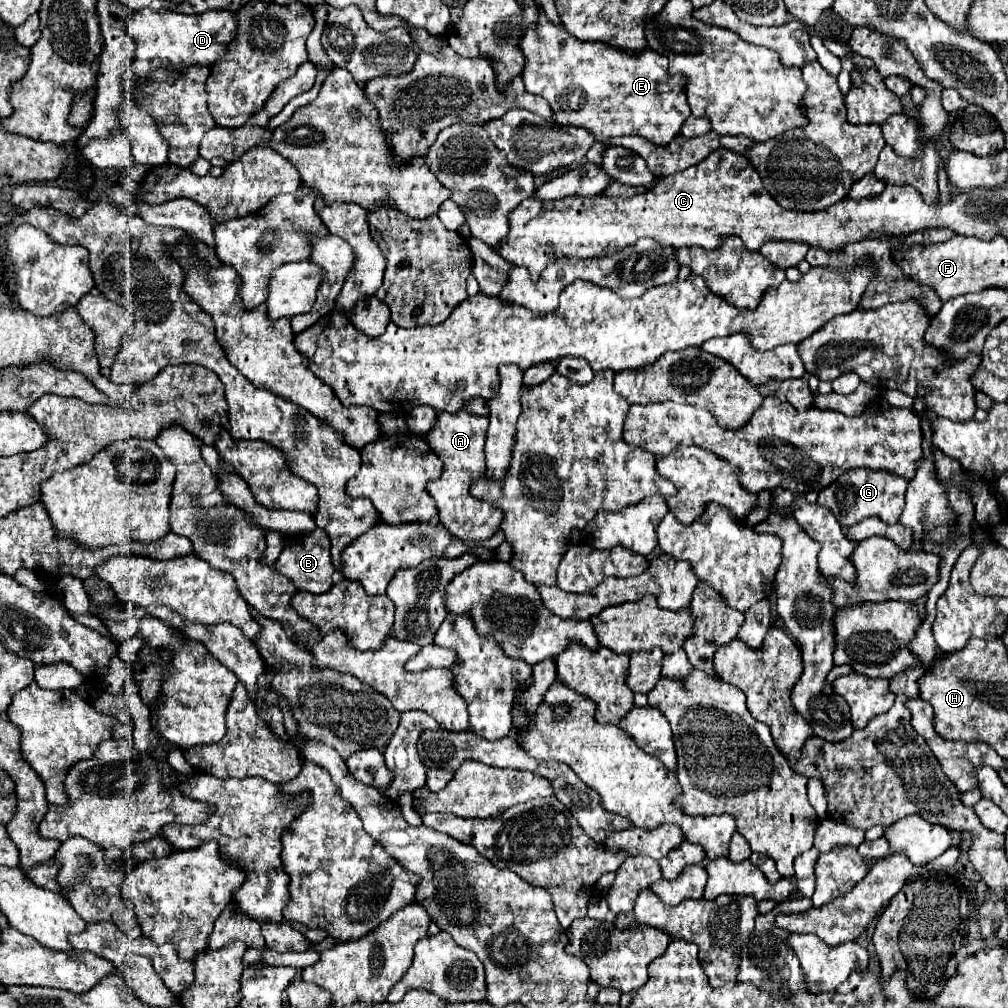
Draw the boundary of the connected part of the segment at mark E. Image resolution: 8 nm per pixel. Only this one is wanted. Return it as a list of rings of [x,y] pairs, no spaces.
[[[538,5],[538,25],[534,25],[534,29],[526,29],[526,33],[522,33],[522,41],[518,41],[518,47],[522,49],[524,57],[526,57],[526,69],[522,73],[524,77],[524,85],[526,85],[526,91],[528,93],[534,93],[534,95],[542,95],[552,111],[554,111],[554,121],[558,125],[576,125],[576,127],[586,127],[598,141],[604,141],[608,137],[620,137],[620,135],[638,135],[638,137],[644,137],[648,141],[652,141],[654,145],[668,145],[672,141],[674,135],[680,133],[680,127],[684,125],[684,121],[690,117],[690,107],[686,103],[686,95],[684,95],[684,87],[682,87],[682,77],[670,77],[668,75],[668,59],[662,55],[662,53],[656,53],[656,51],[650,51],[650,49],[644,49],[642,53],[638,55],[628,55],[624,53],[622,49],[616,49],[616,47],[610,47],[606,43],[584,43],[584,41],[578,41],[576,37],[572,37],[564,27],[560,25],[554,25],[544,9]]]

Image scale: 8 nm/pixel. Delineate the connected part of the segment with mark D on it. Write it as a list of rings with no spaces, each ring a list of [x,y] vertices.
[[[138,9],[126,19],[126,29],[136,43],[130,71],[134,75],[150,73],[154,67],[166,65],[182,69],[186,65],[212,65],[224,55],[226,45],[234,39],[236,23],[230,11],[206,11],[202,15],[184,15],[178,11]]]

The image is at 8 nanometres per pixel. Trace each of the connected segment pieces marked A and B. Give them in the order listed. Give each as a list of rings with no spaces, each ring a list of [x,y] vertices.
[[[464,409],[458,413],[440,411],[434,429],[426,435],[426,441],[430,443],[432,451],[444,461],[442,477],[438,481],[428,483],[426,491],[436,501],[440,523],[446,525],[446,529],[450,529],[452,535],[460,537],[462,541],[466,539],[470,543],[480,543],[494,537],[502,523],[502,509],[492,507],[470,495],[472,481],[480,479],[486,469],[486,463],[484,463],[486,429],[488,429],[488,417],[472,415]]]
[[[316,527],[312,533],[284,535],[284,541],[286,541],[284,551],[274,563],[274,569],[280,571],[284,577],[288,577],[296,585],[296,589],[310,593],[326,593],[334,585],[336,577],[336,569],[330,557],[330,537],[326,537],[326,531]]]

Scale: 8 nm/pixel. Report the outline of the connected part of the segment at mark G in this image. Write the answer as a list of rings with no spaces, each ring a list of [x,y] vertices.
[[[850,469],[850,473],[842,473],[834,485],[828,485],[818,495],[818,505],[828,507],[844,528],[851,527],[868,517],[878,517],[884,523],[896,523],[904,509],[904,493],[908,481],[906,477],[898,477],[886,471],[872,469]]]

